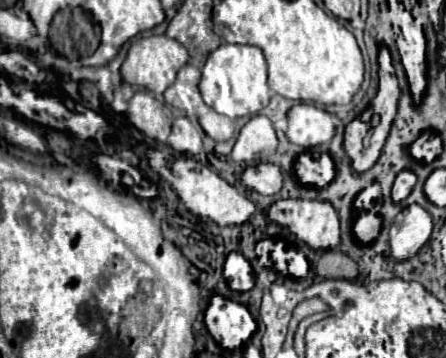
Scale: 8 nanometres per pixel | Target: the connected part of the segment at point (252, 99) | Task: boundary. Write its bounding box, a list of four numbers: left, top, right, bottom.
[199,43,271,119]

